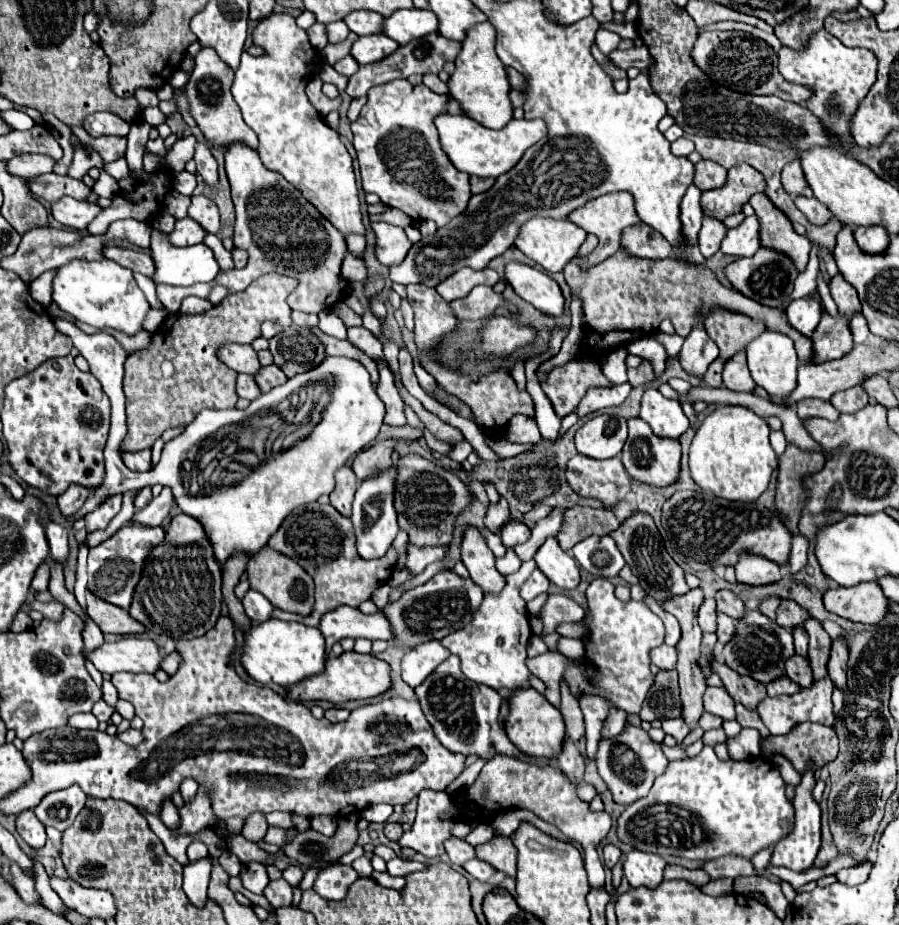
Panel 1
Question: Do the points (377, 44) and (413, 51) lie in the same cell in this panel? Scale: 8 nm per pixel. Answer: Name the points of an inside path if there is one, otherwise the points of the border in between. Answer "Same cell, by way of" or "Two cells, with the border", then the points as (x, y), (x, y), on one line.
Two cells, with the border (359, 65), (378, 62), (378, 60), (393, 54), (399, 46)

